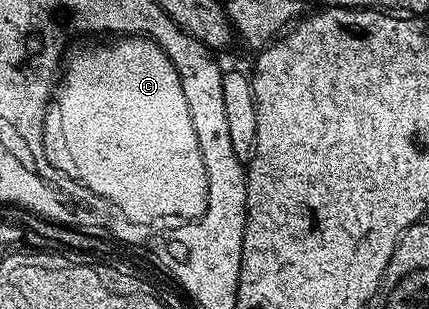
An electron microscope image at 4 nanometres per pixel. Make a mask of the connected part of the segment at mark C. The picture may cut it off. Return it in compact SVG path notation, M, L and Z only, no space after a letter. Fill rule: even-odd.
M123 35L115 41L112 45L87 45L84 49L79 49L75 54L68 56L65 61L65 68L61 73L61 80L58 82L57 88L53 94L53 100L47 106L47 119L43 123L43 150L49 159L49 163L53 168L58 169L63 174L64 178L70 179L72 182L84 185L89 191L93 191L97 196L103 198L108 206L116 205L129 220L130 224L135 225L155 225L158 221L170 222L174 219L176 222L182 223L184 221L194 221L205 211L207 206L207 164L201 159L201 151L197 147L197 131L193 131L193 115L189 115L189 103L185 103L185 91L181 91L181 79L177 75L177 67L173 67L173 63L169 59L169 55L165 55L165 51L161 51L161 47L156 41L151 40L149 37L142 35Z

